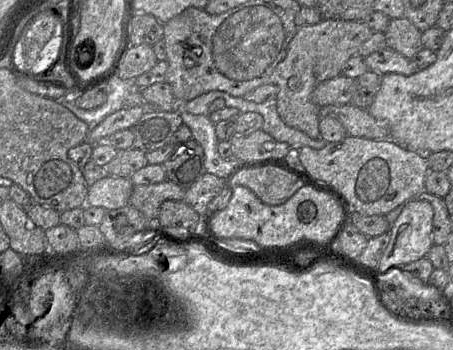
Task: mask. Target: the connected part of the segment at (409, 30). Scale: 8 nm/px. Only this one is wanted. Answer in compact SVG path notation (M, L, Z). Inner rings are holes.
M406 17L390 19L385 30L387 47L412 59L422 48L422 32Z

